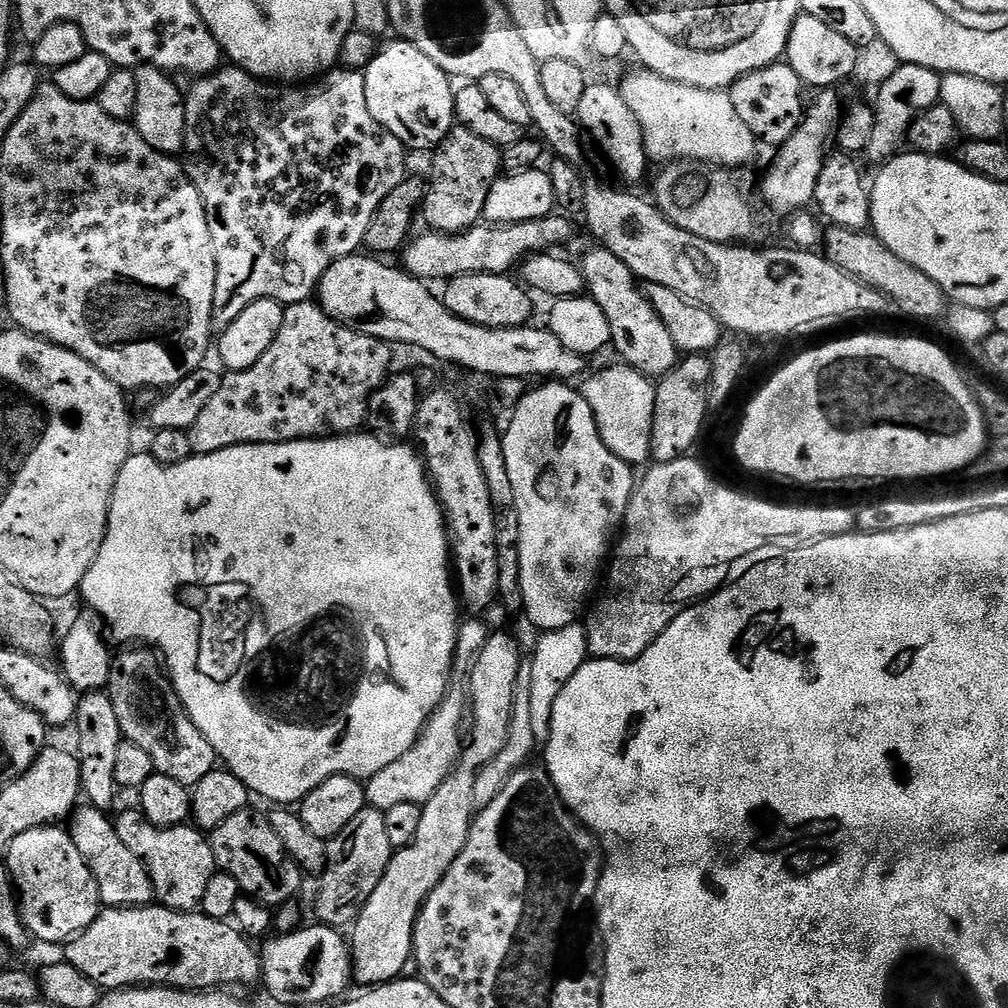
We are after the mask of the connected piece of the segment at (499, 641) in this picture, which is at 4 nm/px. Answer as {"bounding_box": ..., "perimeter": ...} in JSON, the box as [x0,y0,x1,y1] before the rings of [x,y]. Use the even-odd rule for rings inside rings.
{"bounding_box":[350,632,522,986],"perimeter":[[[496,632],[484,645],[479,645],[476,665],[470,677],[470,732],[472,737],[467,737],[460,754],[460,763],[434,790],[434,798],[430,798],[422,806],[422,822],[418,822],[418,834],[410,843],[399,850],[393,851],[392,861],[386,866],[386,874],[382,874],[382,882],[370,894],[370,898],[359,909],[356,925],[350,935],[350,951],[352,953],[352,974],[355,983],[363,986],[386,984],[390,980],[401,979],[405,975],[404,967],[410,964],[414,956],[412,935],[416,932],[416,919],[428,895],[439,885],[440,879],[450,870],[450,866],[462,854],[472,829],[472,822],[478,812],[478,805],[474,798],[474,784],[477,773],[484,765],[489,764],[506,744],[510,730],[510,714],[514,702],[514,686],[518,682],[518,670],[522,663],[520,657],[521,641],[515,635],[507,636],[504,632]]]}

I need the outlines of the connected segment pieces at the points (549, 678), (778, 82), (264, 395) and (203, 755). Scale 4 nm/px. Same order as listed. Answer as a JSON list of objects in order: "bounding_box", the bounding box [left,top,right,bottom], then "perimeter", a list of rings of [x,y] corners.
[{"bounding_box":[530,622,589,742],"perimeter":[[[577,622],[568,627],[541,633],[534,647],[534,656],[530,658],[530,722],[533,723],[536,740],[544,742],[549,736],[549,722],[552,721],[553,706],[558,694],[589,657],[587,629]]]},{"bounding_box":[730,62,806,146],"perimeter":[[[777,62],[762,70],[754,70],[734,81],[730,95],[734,102],[734,110],[738,110],[738,118],[750,126],[757,141],[764,140],[771,146],[785,144],[800,124],[800,118],[806,111],[805,85],[800,83],[798,74],[787,62]]]},{"bounding_box":[186,300,394,456],"perimeter":[[[303,300],[297,304],[287,305],[282,318],[282,330],[278,330],[278,338],[274,338],[270,350],[266,350],[266,354],[262,354],[262,358],[258,358],[258,362],[254,362],[254,366],[250,366],[241,372],[228,372],[221,379],[218,394],[214,394],[214,398],[210,398],[210,402],[206,402],[206,406],[200,411],[198,418],[187,425],[186,431],[190,438],[193,453],[197,456],[205,456],[239,444],[277,444],[278,442],[290,442],[291,440],[314,440],[329,434],[347,434],[361,431],[369,419],[368,403],[372,397],[372,392],[382,387],[384,381],[390,375],[388,367],[392,364],[392,351],[394,351],[394,348],[389,341],[380,340],[376,336],[367,336],[361,332],[356,332],[352,328],[347,328],[344,324],[339,324],[334,318],[330,318],[330,314],[324,312],[319,303],[312,300]]]},{"bounding_box":[106,646,217,790],"perimeter":[[[132,646],[119,653],[113,659],[106,691],[118,713],[121,737],[142,746],[159,775],[174,778],[191,790],[217,767],[216,751],[185,712],[161,657],[151,647]]]}]

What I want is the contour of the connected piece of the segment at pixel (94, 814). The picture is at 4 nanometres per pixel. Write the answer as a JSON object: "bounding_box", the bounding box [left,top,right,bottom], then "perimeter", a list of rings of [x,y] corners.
{"bounding_box":[70,807,156,908],"perimeter":[[[77,807],[70,817],[72,841],[74,846],[78,846],[78,854],[86,858],[98,882],[101,905],[109,908],[142,908],[156,900],[152,879],[142,861],[126,847],[122,838],[118,838],[115,823],[110,816],[108,820],[108,815],[102,808]]]}

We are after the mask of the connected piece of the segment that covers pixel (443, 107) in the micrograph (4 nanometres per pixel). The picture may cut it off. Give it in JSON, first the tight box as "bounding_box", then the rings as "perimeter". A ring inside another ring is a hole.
{"bounding_box":[363,38,457,152],"perimeter":[[[392,38],[389,44],[381,43],[363,74],[370,114],[374,114],[377,122],[390,130],[394,138],[402,141],[405,149],[417,148],[420,152],[435,149],[457,123],[453,77],[447,76],[438,62],[426,58],[409,40]]]}

